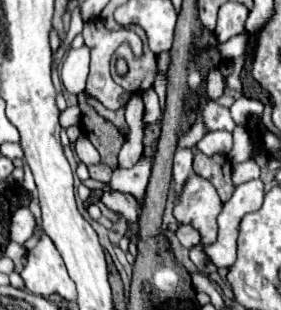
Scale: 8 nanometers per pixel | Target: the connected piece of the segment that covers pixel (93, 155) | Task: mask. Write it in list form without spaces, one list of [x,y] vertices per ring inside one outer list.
[[[82,134],[78,140],[76,140],[76,154],[78,158],[84,162],[84,164],[98,164],[100,162],[100,154],[98,150],[92,146],[92,142]]]

